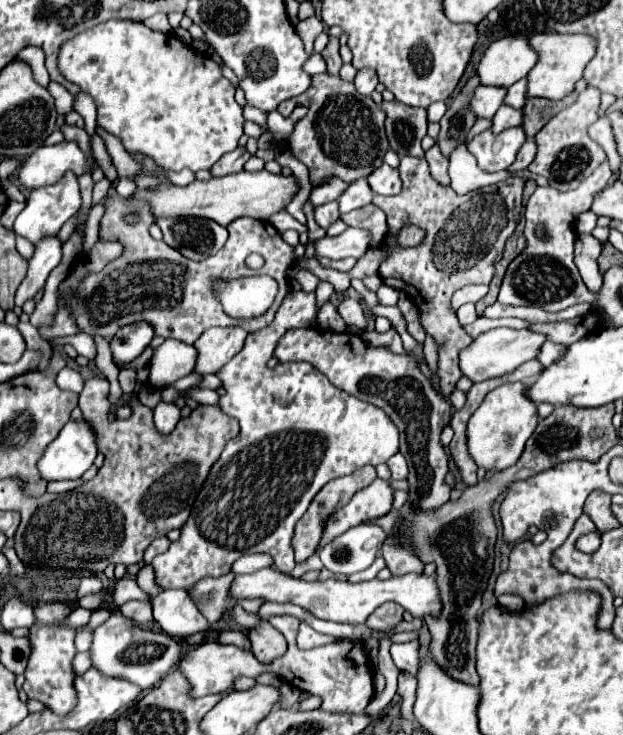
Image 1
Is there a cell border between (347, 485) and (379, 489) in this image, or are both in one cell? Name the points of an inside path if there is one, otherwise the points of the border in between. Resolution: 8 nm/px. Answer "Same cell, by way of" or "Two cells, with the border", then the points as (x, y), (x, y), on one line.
Two cells, with the border (320, 548), (324, 528), (330, 516), (334, 515), (336, 510), (346, 506), (356, 495), (356, 492), (369, 486), (377, 477)

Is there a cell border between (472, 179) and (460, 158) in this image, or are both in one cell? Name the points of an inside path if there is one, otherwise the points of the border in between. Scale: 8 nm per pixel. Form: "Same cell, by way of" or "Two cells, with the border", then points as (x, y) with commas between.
Same cell, by way of (463, 169)

